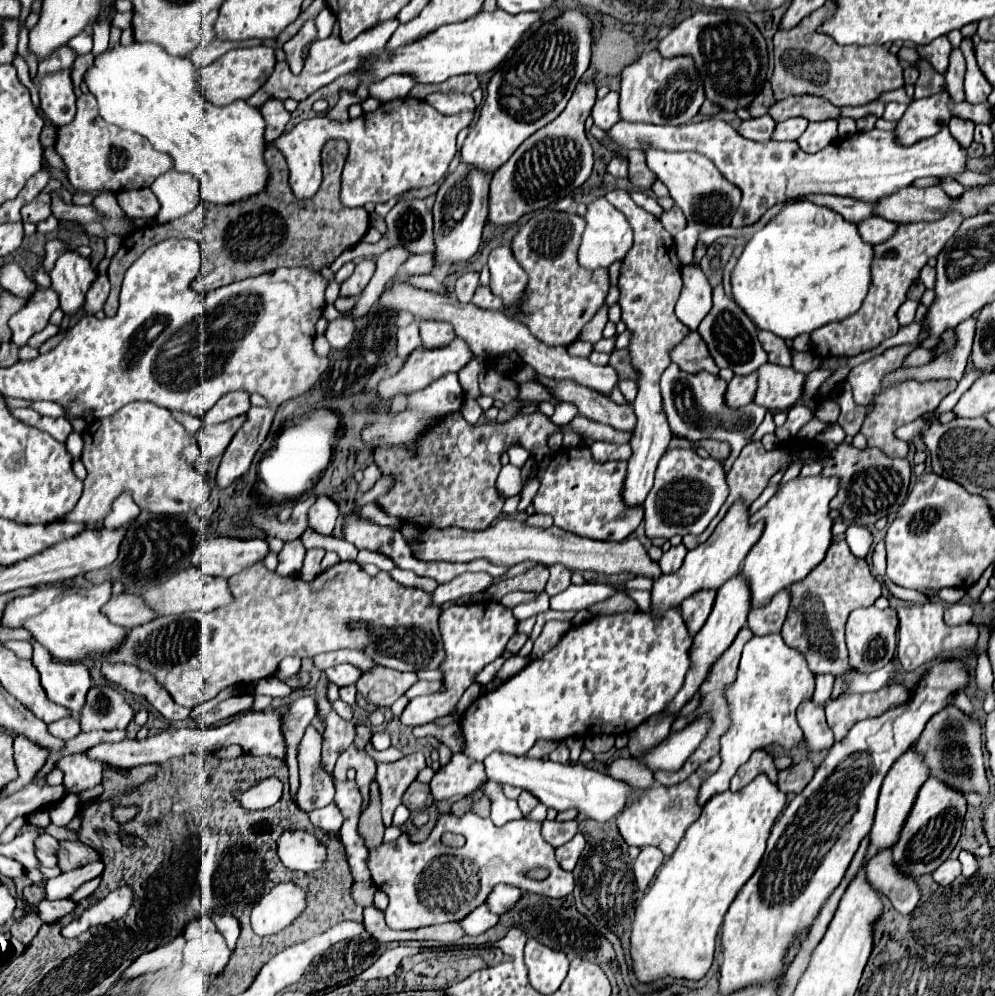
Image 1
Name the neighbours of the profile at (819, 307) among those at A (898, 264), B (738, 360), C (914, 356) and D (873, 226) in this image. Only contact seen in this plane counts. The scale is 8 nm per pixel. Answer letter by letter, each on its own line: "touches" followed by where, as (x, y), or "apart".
A: touches (861, 303)
B: touches (745, 313)
C: apart
D: touches (862, 238)

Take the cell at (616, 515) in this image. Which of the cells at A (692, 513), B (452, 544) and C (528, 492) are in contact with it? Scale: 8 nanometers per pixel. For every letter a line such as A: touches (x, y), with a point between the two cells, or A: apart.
A: touches (644, 511)
B: touches (589, 537)
C: touches (538, 487)

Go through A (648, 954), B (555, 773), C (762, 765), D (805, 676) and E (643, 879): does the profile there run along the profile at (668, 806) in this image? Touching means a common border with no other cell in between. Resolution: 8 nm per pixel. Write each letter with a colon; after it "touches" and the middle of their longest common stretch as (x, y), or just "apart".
A: touches (685, 832)
B: touches (622, 810)
C: apart
D: touches (706, 780)
E: touches (657, 848)

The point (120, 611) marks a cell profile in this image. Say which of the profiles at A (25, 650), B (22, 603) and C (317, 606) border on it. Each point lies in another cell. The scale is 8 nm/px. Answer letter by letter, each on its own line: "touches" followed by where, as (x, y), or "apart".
A: apart
B: touches (109, 619)
C: touches (144, 622)

